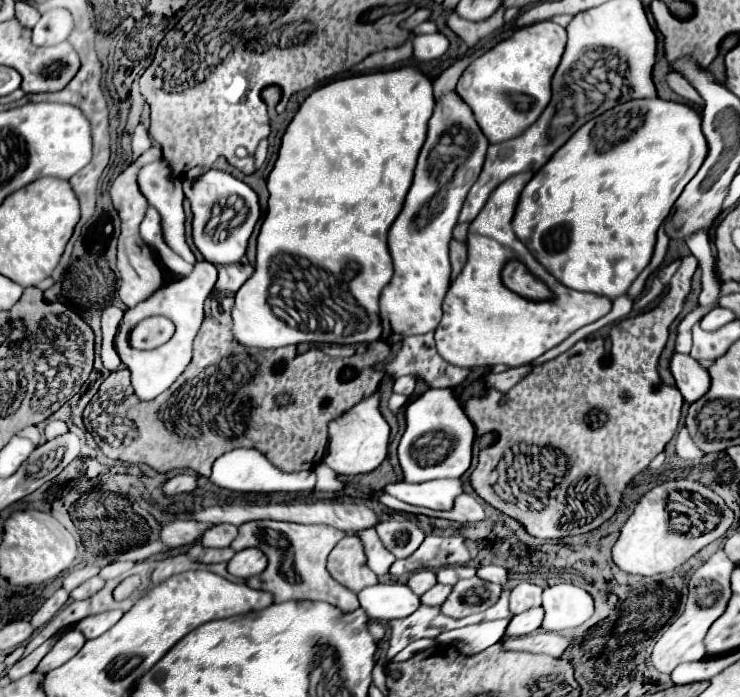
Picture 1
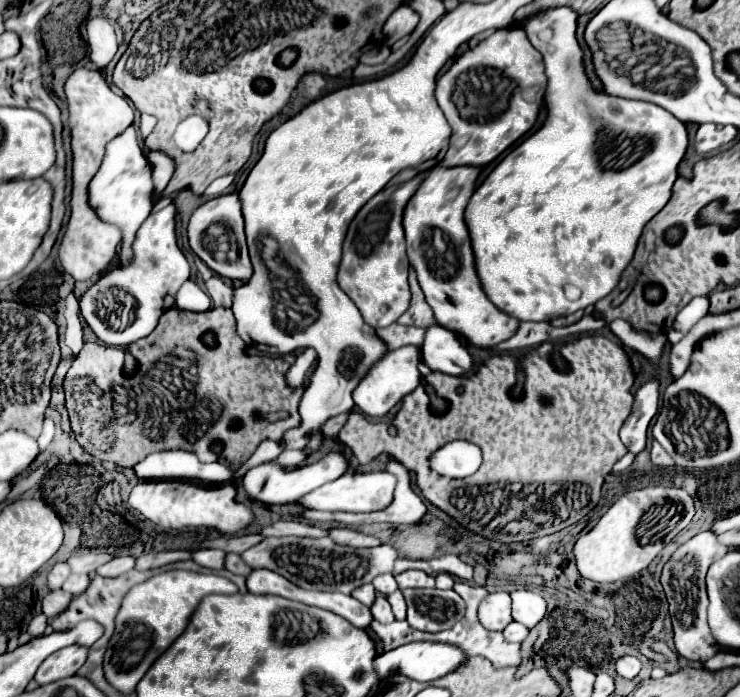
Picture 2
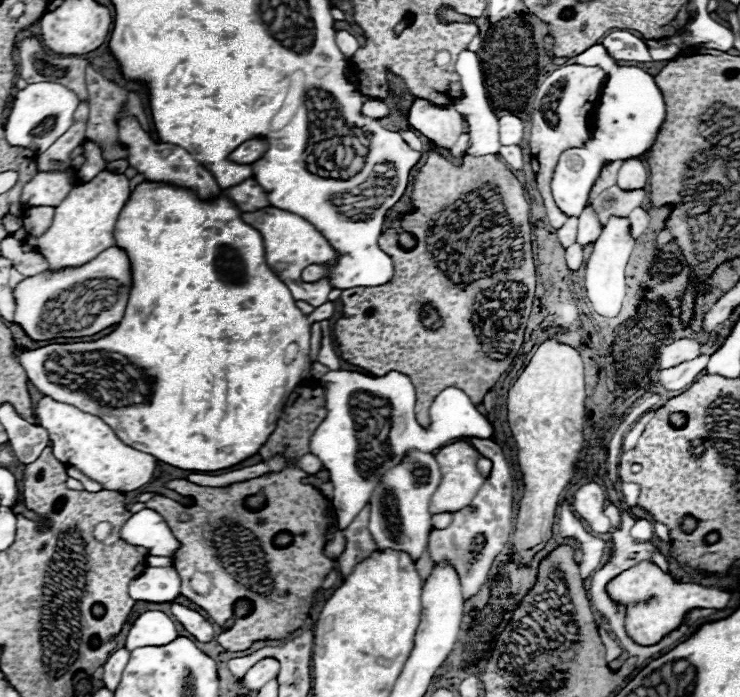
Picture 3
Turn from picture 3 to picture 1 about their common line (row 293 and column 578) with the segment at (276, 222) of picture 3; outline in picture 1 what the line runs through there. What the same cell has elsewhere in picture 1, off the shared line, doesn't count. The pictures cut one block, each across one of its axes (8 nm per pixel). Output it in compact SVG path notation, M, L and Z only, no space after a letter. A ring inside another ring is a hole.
M520 172L502 182L488 198L482 212L468 230L468 262L452 280L444 304L442 322L434 330L438 354L460 368L488 368L496 364L524 366L562 344L578 328L596 322L612 310L612 298L592 292L576 292L574 302L566 302L570 292L560 284L512 232L512 218L520 192L532 178L532 172ZM508 260L524 262L534 276L544 280L556 294L558 302L518 302L520 298L502 284L500 272Z

